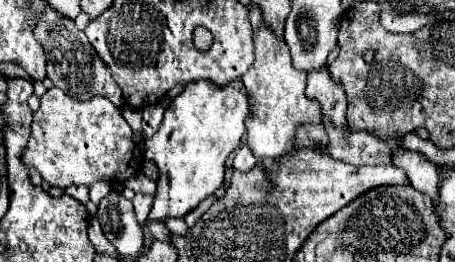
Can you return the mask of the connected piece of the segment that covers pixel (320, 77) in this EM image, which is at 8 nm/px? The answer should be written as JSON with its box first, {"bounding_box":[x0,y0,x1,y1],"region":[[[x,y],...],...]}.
{"bounding_box":[306,68,346,126],"region":[[[328,68],[308,74],[306,96],[310,100],[320,102],[324,118],[330,118],[330,122],[334,122],[334,126],[342,126],[342,124],[346,124],[344,90],[326,72],[328,72]]]}

